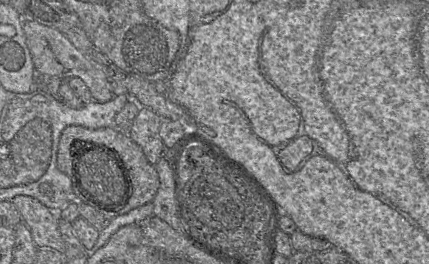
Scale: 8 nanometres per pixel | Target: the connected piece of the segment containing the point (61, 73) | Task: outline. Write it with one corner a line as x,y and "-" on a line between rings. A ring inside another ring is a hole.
24,20
22,28
35,71
39,76
61,78
80,78
88,87
93,100
99,103
110,101
115,95
102,69
90,61
87,56
77,49
59,30
40,24
33,20

